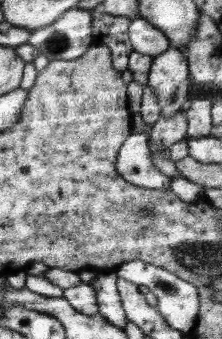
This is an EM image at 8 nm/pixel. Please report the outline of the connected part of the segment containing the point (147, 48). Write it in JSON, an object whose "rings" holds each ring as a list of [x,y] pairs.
{"rings":[[[135,17],[128,29],[129,39],[137,53],[157,57],[169,50],[170,38],[149,20]]]}

